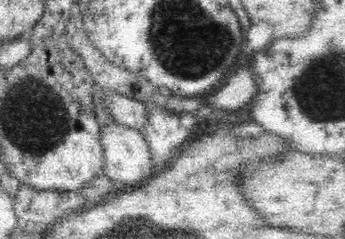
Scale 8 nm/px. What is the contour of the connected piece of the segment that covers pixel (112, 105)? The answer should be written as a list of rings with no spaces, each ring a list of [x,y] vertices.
[[[112,92],[104,99],[104,104],[118,123],[127,126],[127,128],[143,131],[149,123],[150,105],[140,102],[140,100]]]

